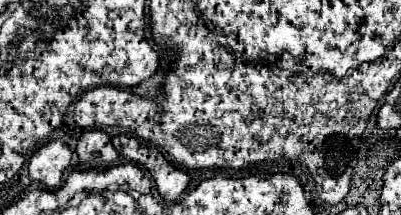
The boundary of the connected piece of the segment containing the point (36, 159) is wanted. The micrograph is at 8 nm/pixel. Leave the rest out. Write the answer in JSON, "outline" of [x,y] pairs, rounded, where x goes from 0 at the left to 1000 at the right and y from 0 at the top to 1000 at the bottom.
{"outline":[[[132,651],[107,670],[72,744],[72,828],[82,847],[102,847],[117,874],[142,874],[152,856],[152,819],[177,753],[177,698],[167,670]]]}

